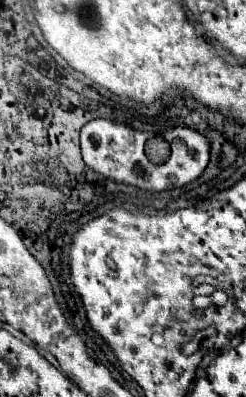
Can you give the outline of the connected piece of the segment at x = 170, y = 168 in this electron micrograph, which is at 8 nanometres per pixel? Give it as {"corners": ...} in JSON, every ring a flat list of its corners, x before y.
{"corners":[[94,119,82,127,80,133,80,147,82,147,82,159,86,167,92,171,104,175,106,179,112,179,116,183,126,183,132,187,138,187,142,191,168,191,174,187,184,187,198,179,202,171,208,165,210,159,210,143,200,135,198,131,190,127,176,127,170,129,170,147,172,155,164,165,154,165,146,159,144,155,144,133,146,133,146,142,154,135,150,132,134,131,126,125,112,123,108,119]]}

